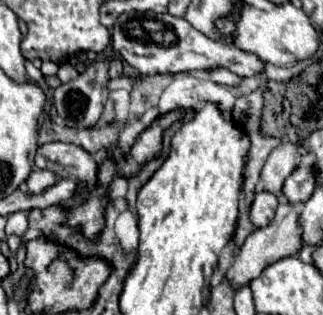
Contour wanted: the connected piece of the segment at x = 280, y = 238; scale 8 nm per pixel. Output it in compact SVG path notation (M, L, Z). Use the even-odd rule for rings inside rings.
M282 202L276 210L276 218L272 220L270 226L266 228L258 228L256 232L252 232L240 254L236 256L234 260L234 266L230 266L228 270L228 280L232 280L232 288L240 288L244 284L248 284L250 280L254 280L256 276L260 276L260 272L268 266L268 264L274 264L276 260L280 258L288 258L288 256L294 256L302 250L302 232L300 232L300 222L298 222L298 206L290 204L290 202Z

